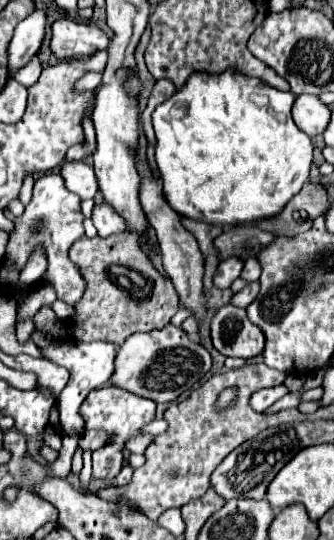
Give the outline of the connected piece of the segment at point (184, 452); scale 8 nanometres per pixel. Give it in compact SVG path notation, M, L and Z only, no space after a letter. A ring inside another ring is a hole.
M248 362L238 370L212 376L206 384L195 389L186 400L174 402L166 410L166 420L170 428L164 434L156 436L156 442L146 450L146 464L134 470L132 480L122 488L100 488L98 496L104 500L116 500L118 496L126 496L128 500L136 502L152 520L156 520L168 508L180 508L190 500L204 496L204 492L210 486L212 470L216 470L216 466L220 466L220 462L234 448L238 448L242 442L250 440L264 428L308 418L302 416L298 408L280 410L274 416L260 416L258 412L248 408L248 392L282 384L284 378L286 378L284 372L272 370L262 362ZM232 386L236 386L238 394L236 400L226 408L218 408L216 402L220 392Z

